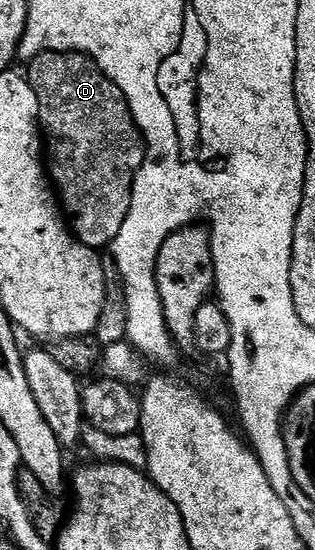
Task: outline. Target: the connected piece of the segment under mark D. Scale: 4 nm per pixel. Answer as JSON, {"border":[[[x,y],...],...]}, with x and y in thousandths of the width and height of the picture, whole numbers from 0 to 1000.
{"border":[[[146,91],[130,102],[95,107],[89,120],[98,122],[79,127],[79,140],[105,167],[117,167],[143,302],[194,387],[244,438],[289,455],[324,456],[371,436],[371,422],[384,422],[410,393],[429,322],[467,289],[454,244],[397,182],[397,167],[333,138],[327,125],[283,100]]]}

